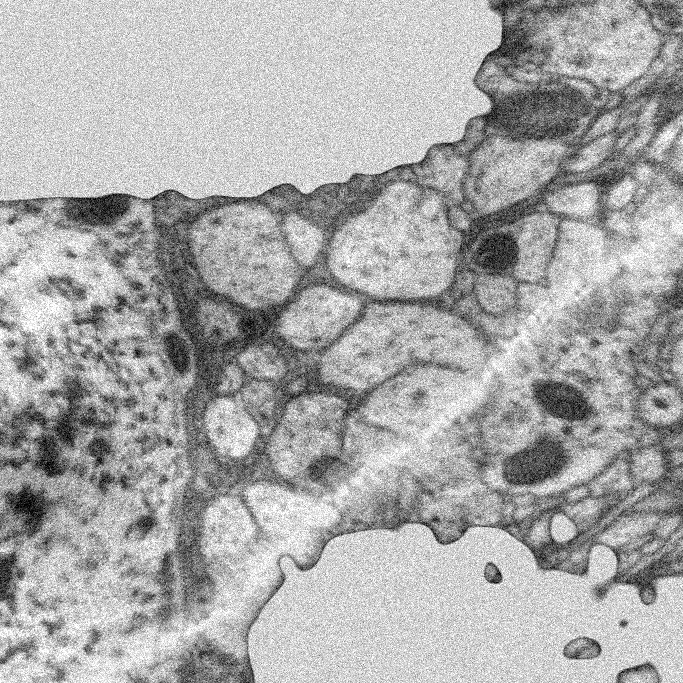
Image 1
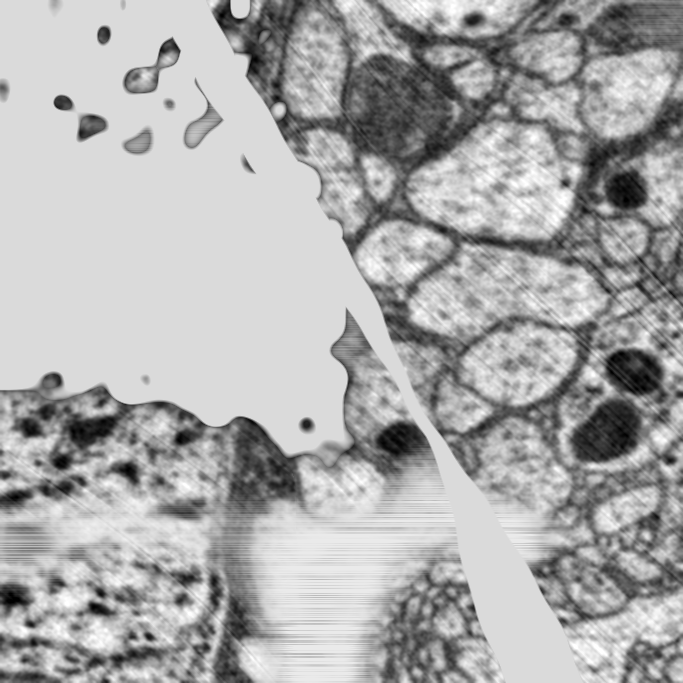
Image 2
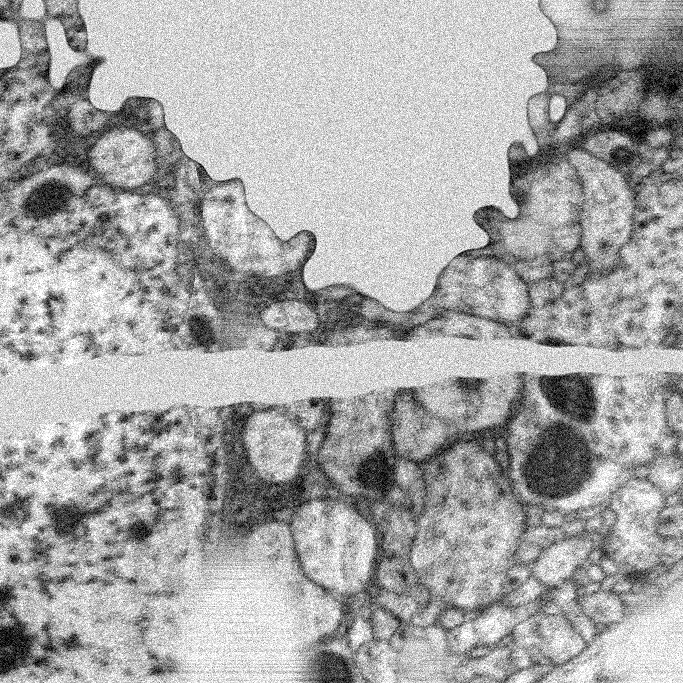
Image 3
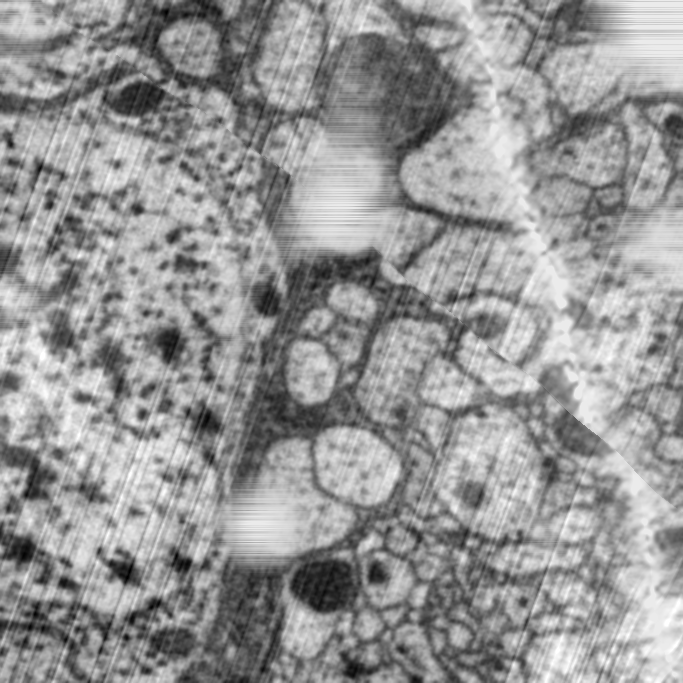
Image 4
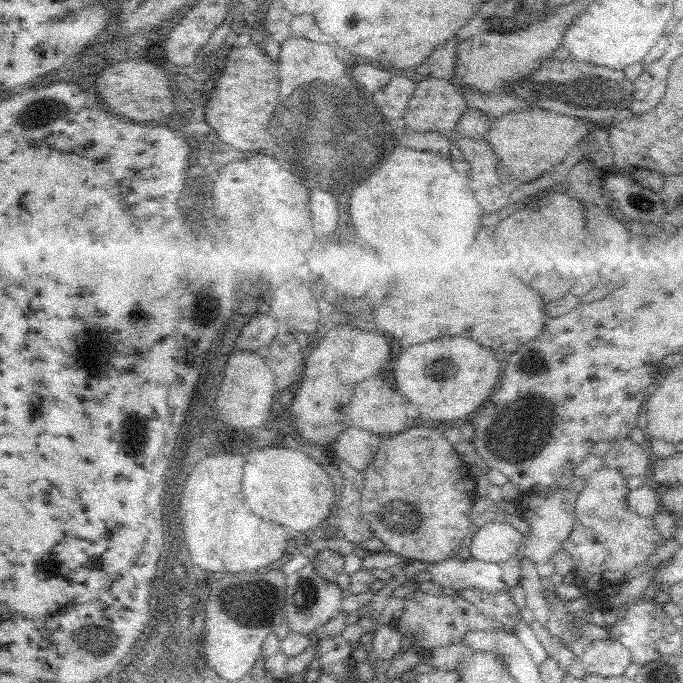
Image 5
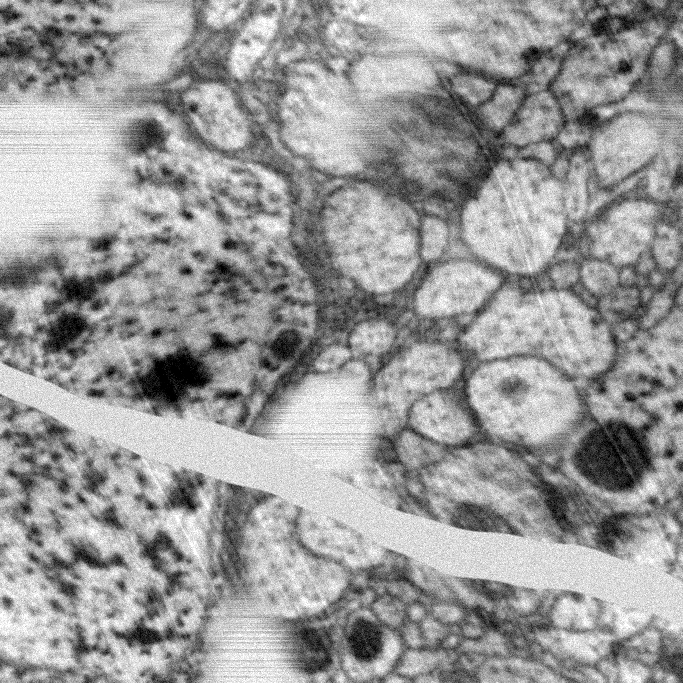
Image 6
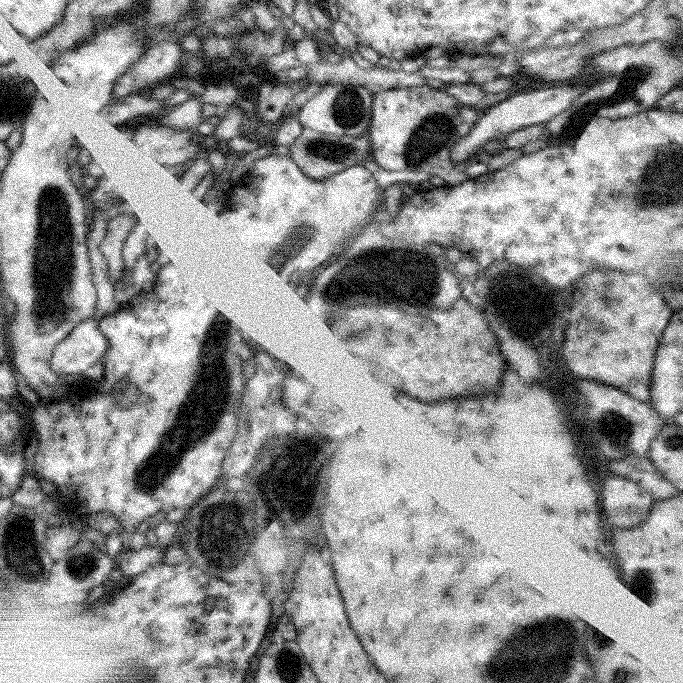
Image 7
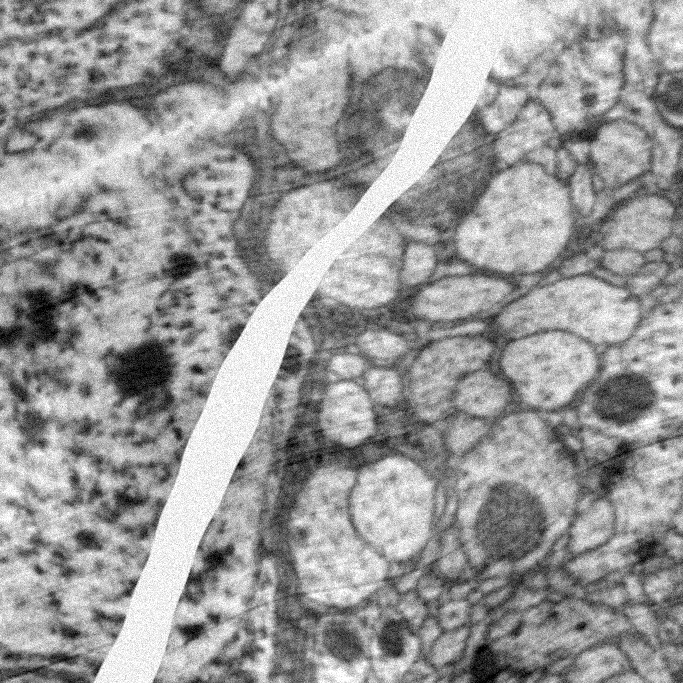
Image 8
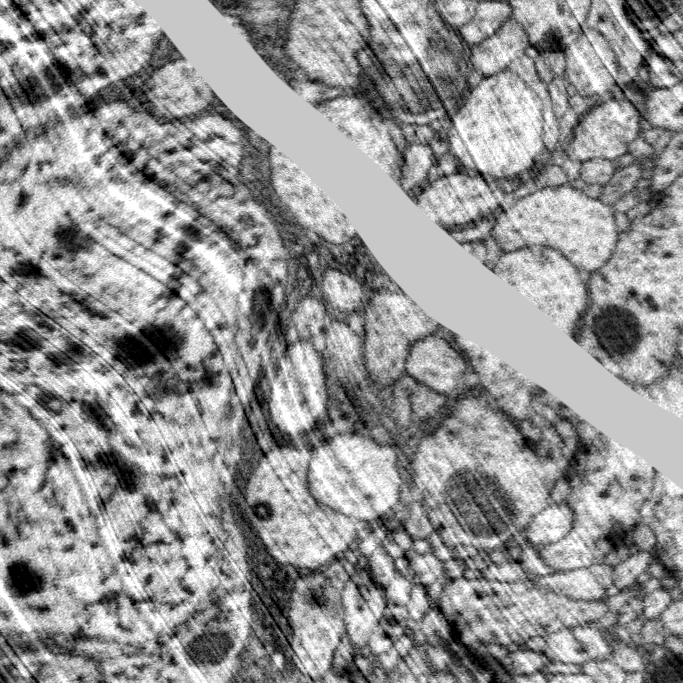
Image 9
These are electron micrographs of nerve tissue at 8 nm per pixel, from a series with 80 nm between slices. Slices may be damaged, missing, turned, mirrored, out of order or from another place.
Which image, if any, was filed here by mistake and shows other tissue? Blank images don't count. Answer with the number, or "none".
7

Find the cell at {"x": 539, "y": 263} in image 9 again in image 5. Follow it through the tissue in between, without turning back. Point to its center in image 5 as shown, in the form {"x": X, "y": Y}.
{"x": 451, "y": 379}

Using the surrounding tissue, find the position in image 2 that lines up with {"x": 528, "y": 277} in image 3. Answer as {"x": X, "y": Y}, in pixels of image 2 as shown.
{"x": 619, "y": 286}

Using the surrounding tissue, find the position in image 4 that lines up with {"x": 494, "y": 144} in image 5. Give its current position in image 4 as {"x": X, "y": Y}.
{"x": 554, "y": 79}

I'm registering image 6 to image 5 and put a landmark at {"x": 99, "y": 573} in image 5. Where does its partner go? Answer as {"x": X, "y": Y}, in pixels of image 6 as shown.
{"x": 178, "y": 635}

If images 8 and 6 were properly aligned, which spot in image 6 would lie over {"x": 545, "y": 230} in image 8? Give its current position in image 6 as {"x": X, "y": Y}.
{"x": 540, "y": 228}

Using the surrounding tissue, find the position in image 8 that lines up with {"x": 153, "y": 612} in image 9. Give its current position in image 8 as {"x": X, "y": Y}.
{"x": 191, "y": 649}

